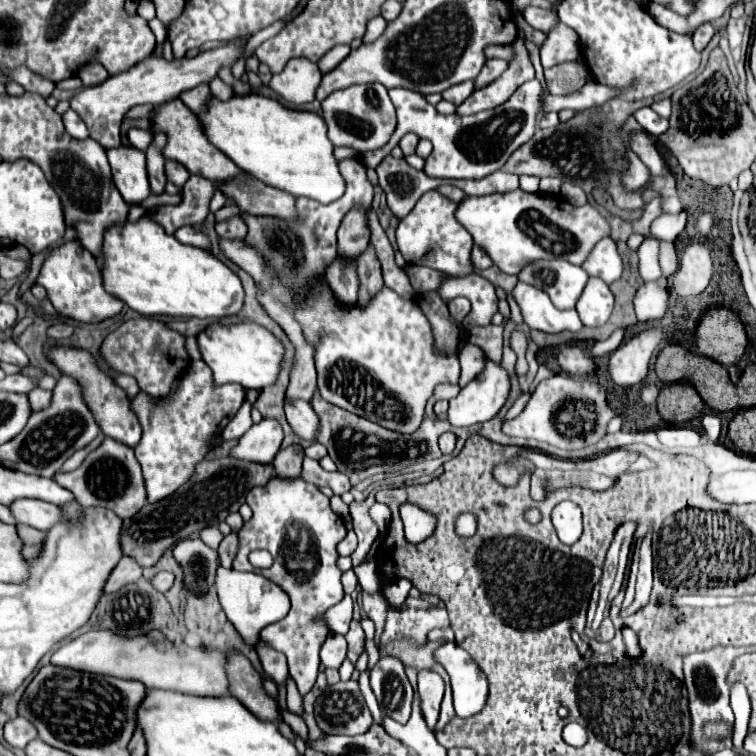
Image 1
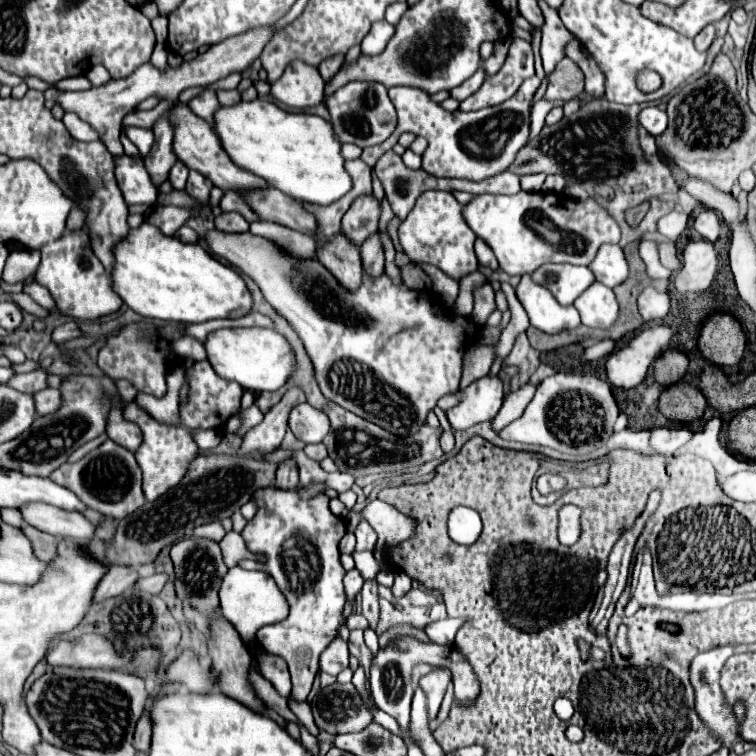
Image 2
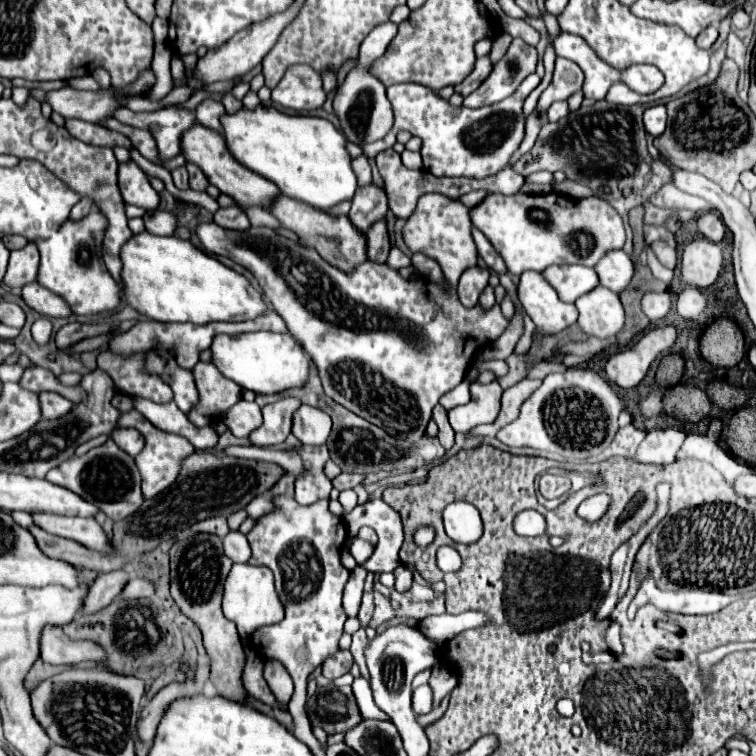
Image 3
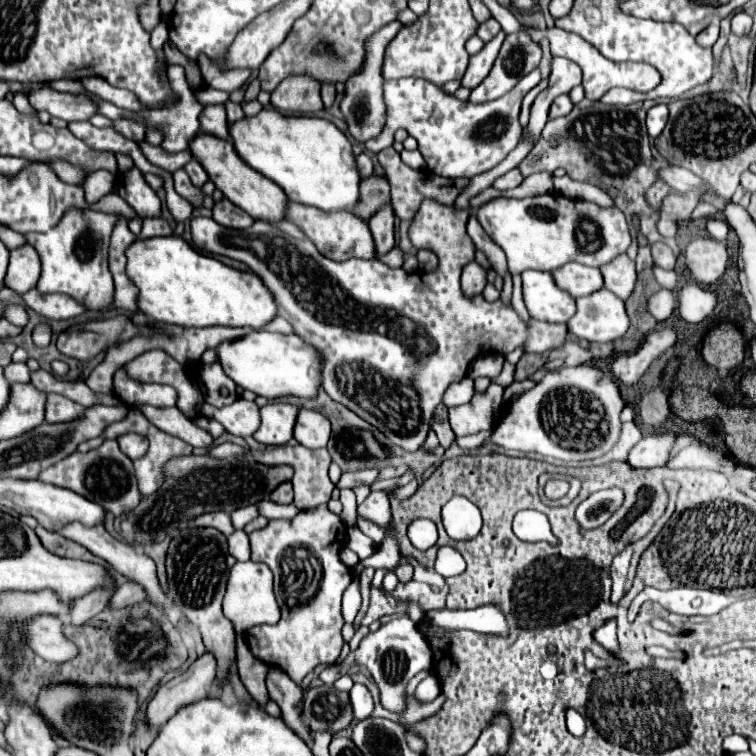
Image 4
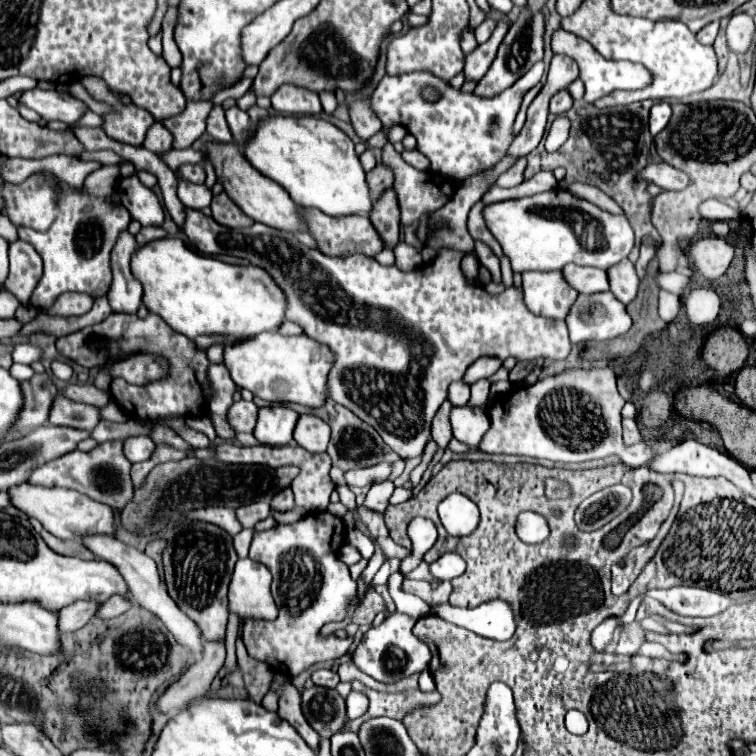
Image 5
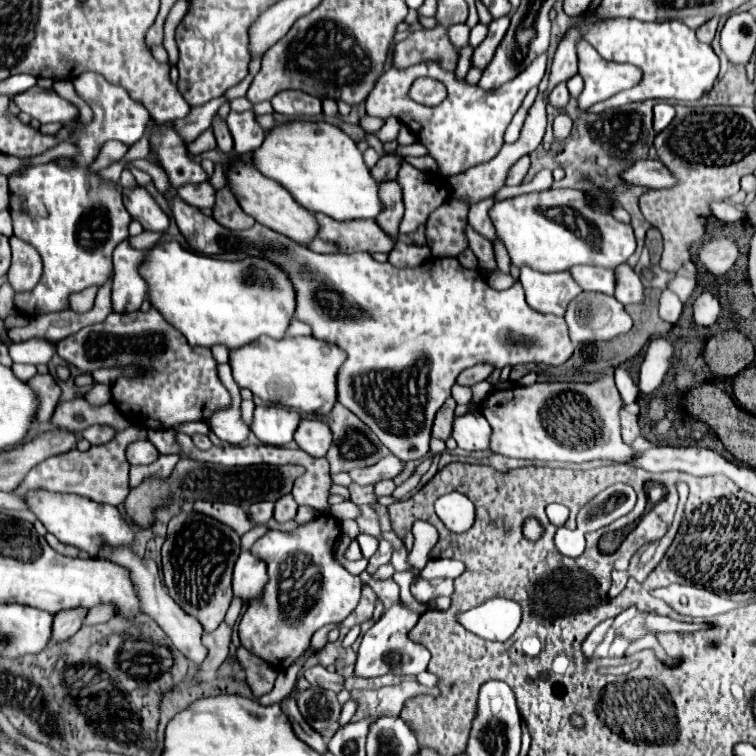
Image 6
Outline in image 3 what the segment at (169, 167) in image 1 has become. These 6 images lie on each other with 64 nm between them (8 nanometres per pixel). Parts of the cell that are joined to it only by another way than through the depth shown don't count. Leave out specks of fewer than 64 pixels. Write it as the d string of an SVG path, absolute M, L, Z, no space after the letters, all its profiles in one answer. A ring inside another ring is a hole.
M186 166L174 168L172 170L172 178L174 178L176 188L180 188L180 190L186 190L188 188L188 172L186 172Z

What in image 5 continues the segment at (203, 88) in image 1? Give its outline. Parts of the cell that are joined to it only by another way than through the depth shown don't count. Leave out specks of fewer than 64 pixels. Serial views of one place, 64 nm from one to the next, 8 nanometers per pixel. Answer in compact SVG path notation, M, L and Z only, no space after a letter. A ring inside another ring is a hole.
M214 106L206 118L206 134L218 142L234 142L232 132L226 124L224 118L224 108L222 106Z

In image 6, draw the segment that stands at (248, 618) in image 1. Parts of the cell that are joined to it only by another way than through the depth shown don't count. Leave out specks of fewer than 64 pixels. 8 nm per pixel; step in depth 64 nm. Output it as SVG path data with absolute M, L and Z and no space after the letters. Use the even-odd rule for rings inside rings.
M242 552L234 566L234 578L232 578L234 596L248 604L264 594L266 582L268 582L266 564L254 558L250 552Z

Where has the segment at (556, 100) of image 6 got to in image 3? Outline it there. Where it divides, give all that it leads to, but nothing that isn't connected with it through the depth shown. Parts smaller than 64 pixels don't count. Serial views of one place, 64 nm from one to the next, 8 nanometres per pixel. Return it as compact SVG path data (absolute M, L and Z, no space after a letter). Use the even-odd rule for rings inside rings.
M554 102L548 108L548 122L556 122L568 114L568 102Z

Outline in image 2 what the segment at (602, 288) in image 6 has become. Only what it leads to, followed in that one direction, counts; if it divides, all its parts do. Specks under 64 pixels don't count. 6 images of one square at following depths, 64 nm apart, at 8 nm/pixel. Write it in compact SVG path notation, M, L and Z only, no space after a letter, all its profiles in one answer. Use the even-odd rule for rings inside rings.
M542 264L530 272L530 278L548 288L562 306L574 304L574 300L594 282L594 276L586 266L574 264Z

